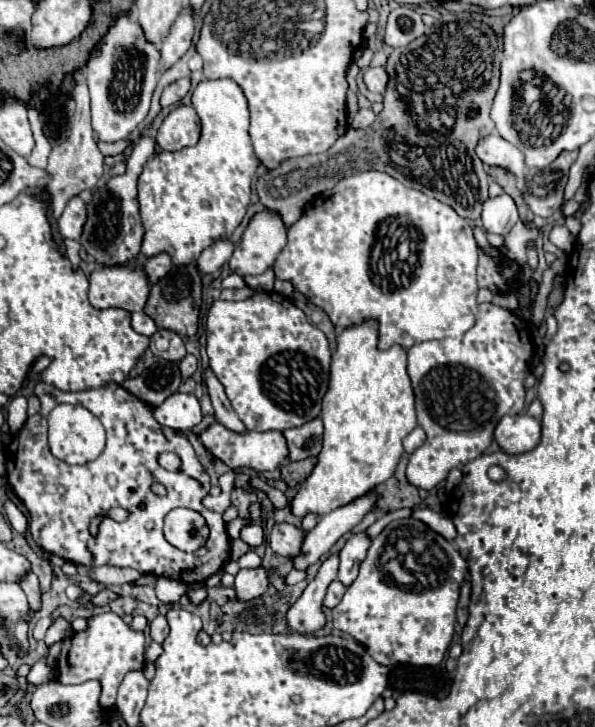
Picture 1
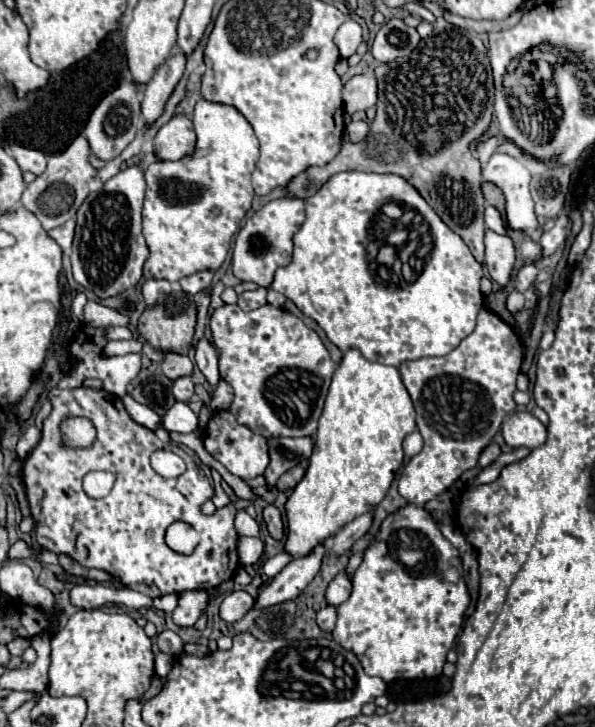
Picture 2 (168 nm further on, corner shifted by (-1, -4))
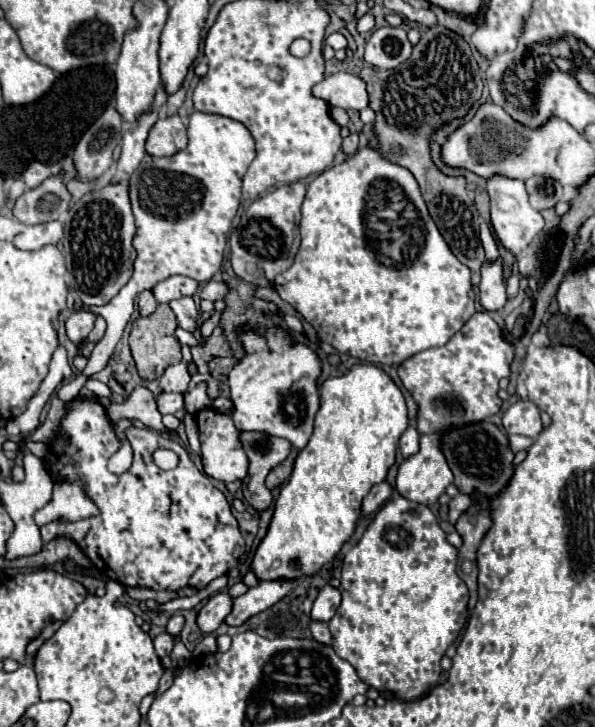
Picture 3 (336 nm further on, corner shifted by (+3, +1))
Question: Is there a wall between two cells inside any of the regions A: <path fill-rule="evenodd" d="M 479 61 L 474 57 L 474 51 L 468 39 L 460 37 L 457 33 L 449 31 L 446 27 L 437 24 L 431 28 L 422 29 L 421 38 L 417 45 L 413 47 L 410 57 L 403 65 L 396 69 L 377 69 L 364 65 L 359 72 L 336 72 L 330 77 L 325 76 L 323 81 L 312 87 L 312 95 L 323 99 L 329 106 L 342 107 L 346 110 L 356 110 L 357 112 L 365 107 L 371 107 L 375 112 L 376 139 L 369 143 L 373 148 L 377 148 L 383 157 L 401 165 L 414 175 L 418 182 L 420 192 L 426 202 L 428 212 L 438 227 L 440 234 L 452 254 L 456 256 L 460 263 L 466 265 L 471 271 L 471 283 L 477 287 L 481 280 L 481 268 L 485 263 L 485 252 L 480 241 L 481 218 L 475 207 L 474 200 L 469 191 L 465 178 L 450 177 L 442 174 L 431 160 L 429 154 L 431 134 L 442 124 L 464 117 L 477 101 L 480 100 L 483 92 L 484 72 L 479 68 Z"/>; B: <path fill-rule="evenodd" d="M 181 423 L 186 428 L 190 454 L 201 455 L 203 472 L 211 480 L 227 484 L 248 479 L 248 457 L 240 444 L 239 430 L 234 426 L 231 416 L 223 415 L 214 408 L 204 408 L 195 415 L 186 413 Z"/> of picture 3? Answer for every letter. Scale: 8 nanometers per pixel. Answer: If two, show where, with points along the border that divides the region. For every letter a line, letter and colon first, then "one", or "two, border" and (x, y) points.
A: two, border (356, 73), (365, 84), (369, 105)
B: two, border (195, 415), (198, 435), (201, 454)

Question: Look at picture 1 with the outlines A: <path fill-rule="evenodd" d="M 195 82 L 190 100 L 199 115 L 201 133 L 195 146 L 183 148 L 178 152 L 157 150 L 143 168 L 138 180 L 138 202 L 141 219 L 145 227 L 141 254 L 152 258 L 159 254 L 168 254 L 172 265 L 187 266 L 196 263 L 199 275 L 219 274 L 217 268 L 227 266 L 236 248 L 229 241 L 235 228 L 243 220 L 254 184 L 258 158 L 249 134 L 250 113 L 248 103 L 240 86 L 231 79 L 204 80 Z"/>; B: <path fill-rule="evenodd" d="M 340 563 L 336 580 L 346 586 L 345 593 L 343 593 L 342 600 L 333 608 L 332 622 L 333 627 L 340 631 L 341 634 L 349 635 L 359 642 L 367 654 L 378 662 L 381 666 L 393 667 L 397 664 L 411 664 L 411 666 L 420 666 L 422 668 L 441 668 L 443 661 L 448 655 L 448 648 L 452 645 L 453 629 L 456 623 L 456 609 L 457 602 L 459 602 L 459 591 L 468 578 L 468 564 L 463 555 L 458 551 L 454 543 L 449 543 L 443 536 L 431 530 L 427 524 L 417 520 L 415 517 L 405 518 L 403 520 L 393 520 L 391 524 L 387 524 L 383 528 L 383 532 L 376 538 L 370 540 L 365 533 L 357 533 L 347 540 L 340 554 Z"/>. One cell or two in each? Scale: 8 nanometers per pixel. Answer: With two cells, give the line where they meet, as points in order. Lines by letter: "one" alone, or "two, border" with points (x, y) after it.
A: two, border (227, 239), (219, 239), (209, 245), (196, 258), (196, 262)
B: two, border (370, 540), (366, 554), (359, 564), (356, 578), (346, 587)

